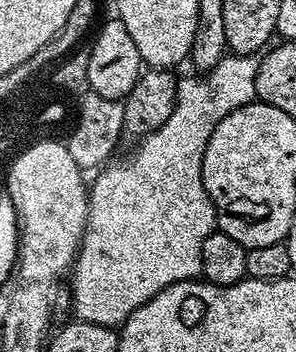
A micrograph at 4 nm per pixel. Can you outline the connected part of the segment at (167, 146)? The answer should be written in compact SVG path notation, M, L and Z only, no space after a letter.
M231 54L230 56L224 56L212 70L206 71L202 76L195 76L199 78L180 77L175 87L175 107L169 116L169 120L165 120L165 124L161 124L161 128L157 128L151 134L142 135L138 139L139 147L132 152L131 158L117 163L116 166L111 166L112 164L104 165L94 175L94 178L96 177L95 183L92 181L89 186L87 229L83 231L83 241L79 244L79 252L75 260L73 273L69 278L69 286L71 282L71 302L75 305L74 317L78 321L88 322L89 324L101 324L102 326L110 326L112 328L122 327L123 321L133 311L141 308L141 304L153 300L153 296L157 296L157 292L161 292L166 286L172 286L178 282L190 282L202 275L201 247L205 245L205 240L209 240L209 236L216 233L217 230L215 205L211 203L211 197L205 192L205 184L203 183L205 148L207 147L209 136L213 136L213 128L217 128L217 124L221 124L221 120L225 120L225 116L229 116L229 112L256 101L255 77L259 71L260 61L259 54Z

